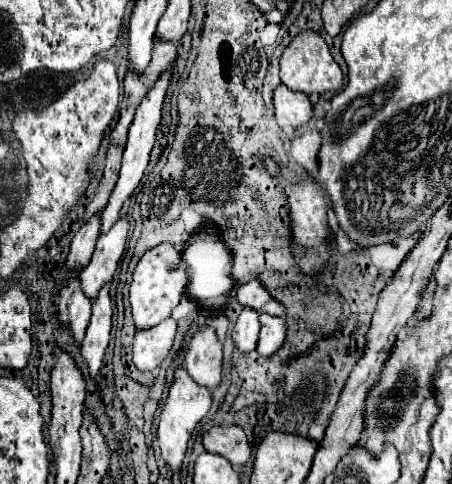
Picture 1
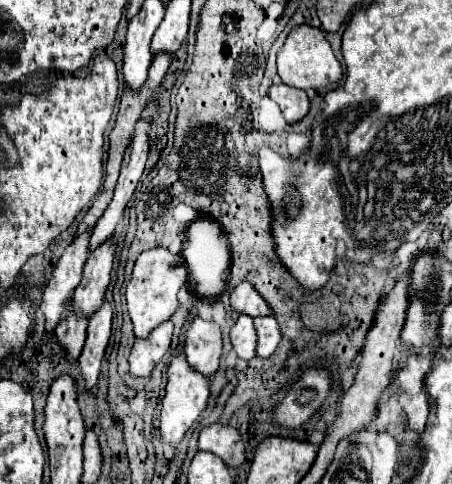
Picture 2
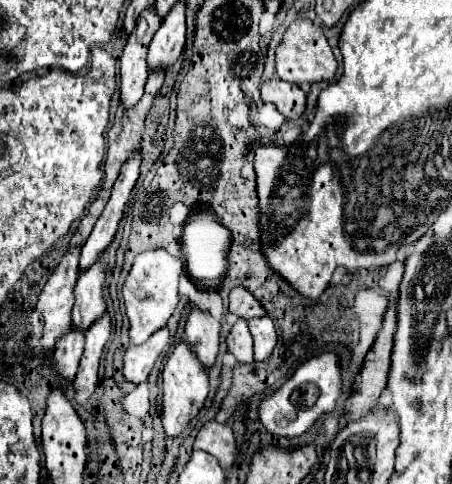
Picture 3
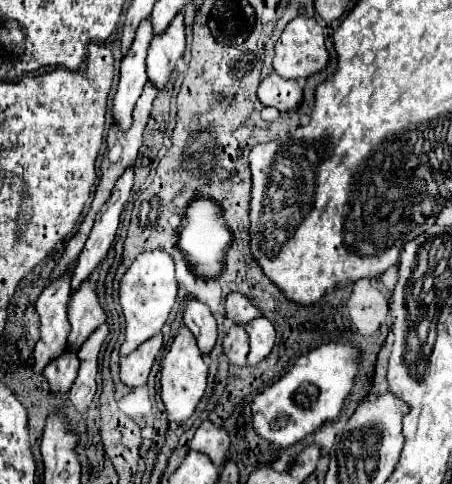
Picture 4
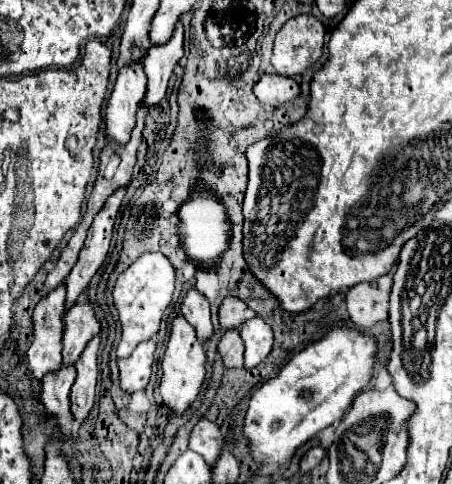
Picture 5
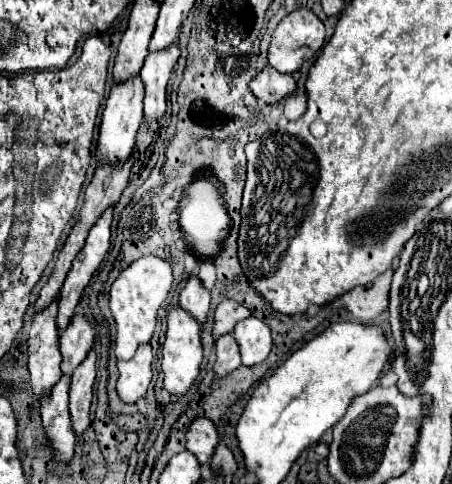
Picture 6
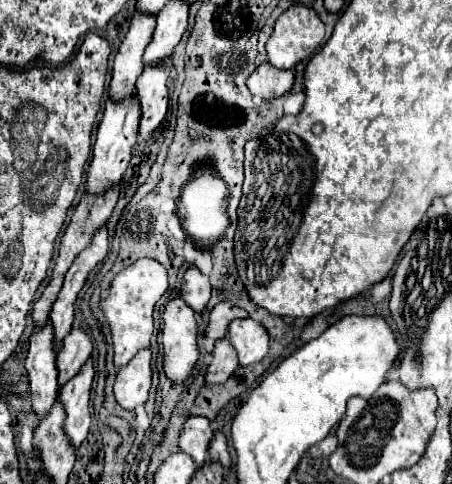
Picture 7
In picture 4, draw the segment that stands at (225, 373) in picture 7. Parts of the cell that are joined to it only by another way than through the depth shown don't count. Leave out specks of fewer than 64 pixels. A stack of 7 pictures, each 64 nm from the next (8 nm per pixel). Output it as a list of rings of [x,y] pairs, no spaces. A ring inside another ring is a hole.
[[[234,324],[228,334],[222,340],[222,350],[228,356],[230,364],[234,366],[246,366],[246,354],[248,354],[248,336],[244,332],[244,326]]]

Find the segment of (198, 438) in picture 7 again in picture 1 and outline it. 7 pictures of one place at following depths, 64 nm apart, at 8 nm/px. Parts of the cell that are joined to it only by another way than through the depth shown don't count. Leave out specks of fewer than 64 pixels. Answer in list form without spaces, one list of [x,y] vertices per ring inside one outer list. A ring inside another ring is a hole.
[[[214,426],[202,434],[206,452],[224,456],[234,468],[240,468],[250,458],[250,444],[240,426]]]

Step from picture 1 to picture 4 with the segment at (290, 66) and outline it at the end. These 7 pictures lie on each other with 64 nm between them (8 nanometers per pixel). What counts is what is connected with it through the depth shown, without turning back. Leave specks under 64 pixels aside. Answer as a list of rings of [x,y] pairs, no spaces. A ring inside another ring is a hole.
[[[298,16],[290,20],[282,32],[282,36],[276,40],[276,54],[274,54],[274,70],[276,74],[292,80],[306,80],[314,72],[326,68],[328,64],[328,50],[324,46],[326,36],[322,26],[308,16]]]

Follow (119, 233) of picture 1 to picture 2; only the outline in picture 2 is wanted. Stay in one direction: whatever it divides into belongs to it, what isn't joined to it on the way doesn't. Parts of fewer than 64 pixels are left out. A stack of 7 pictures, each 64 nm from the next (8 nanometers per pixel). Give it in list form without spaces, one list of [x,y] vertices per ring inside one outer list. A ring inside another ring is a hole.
[[[110,238],[106,244],[100,244],[100,248],[96,248],[90,254],[90,258],[84,266],[84,272],[82,272],[82,282],[78,284],[78,288],[74,292],[76,312],[82,312],[88,318],[96,310],[100,310],[100,306],[104,302],[104,292],[110,282],[112,264],[114,264],[114,256],[116,256],[116,246],[112,242],[114,240]]]

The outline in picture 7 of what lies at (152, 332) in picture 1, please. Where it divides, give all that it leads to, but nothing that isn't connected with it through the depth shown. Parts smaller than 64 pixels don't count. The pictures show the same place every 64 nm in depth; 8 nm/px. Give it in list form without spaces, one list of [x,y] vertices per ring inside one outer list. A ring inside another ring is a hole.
[[[140,350],[124,368],[118,370],[114,382],[116,402],[124,410],[146,404],[150,390],[150,350]]]

